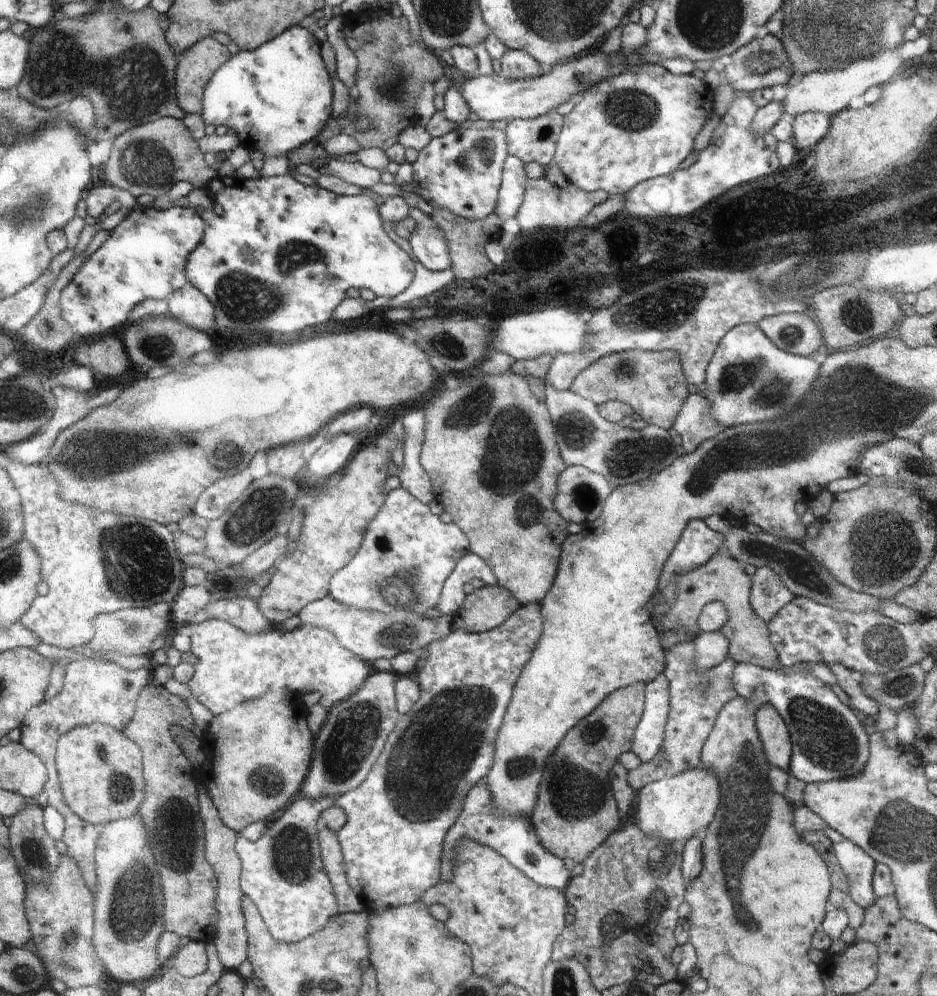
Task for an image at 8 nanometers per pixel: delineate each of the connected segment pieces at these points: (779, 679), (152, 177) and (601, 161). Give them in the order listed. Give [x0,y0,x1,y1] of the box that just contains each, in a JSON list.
[[730,663,868,784],[103,117,218,203],[551,70,712,196]]

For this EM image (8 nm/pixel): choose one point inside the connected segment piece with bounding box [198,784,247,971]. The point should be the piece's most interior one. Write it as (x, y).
(221, 842)

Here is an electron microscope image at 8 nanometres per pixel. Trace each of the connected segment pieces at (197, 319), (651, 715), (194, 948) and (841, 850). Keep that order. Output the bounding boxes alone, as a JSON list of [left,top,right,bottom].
[[170,282,216,332],[631,672,671,762],[169,941,211,977],[834,838,877,909]]

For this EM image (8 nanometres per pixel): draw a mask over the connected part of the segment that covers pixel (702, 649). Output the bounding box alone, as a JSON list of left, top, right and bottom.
[694,630,729,670]

